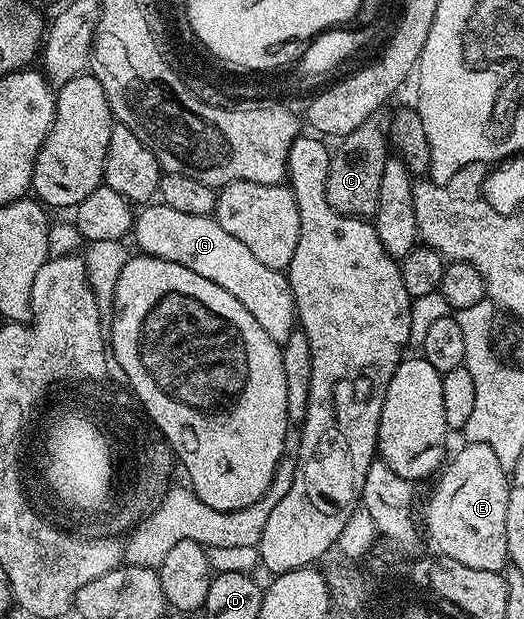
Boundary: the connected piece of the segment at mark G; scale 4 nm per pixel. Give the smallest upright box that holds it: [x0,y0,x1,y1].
[132,203,296,343]

